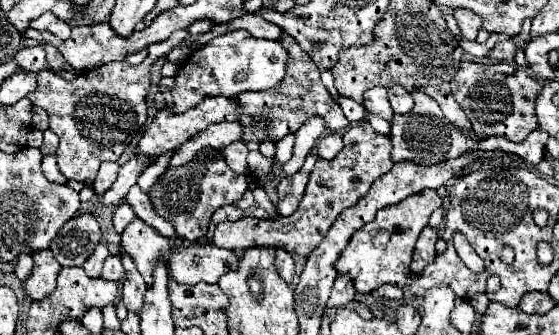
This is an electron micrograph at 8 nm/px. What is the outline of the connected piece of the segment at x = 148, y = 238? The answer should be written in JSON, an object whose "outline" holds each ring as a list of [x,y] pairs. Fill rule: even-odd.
{"outline":[[[135,218],[125,228],[125,232],[121,234],[121,244],[129,252],[129,256],[133,256],[133,262],[141,276],[145,278],[147,286],[153,284],[153,268],[157,260],[169,262],[175,248],[173,238],[161,236],[155,228],[149,228],[139,218]]]}

